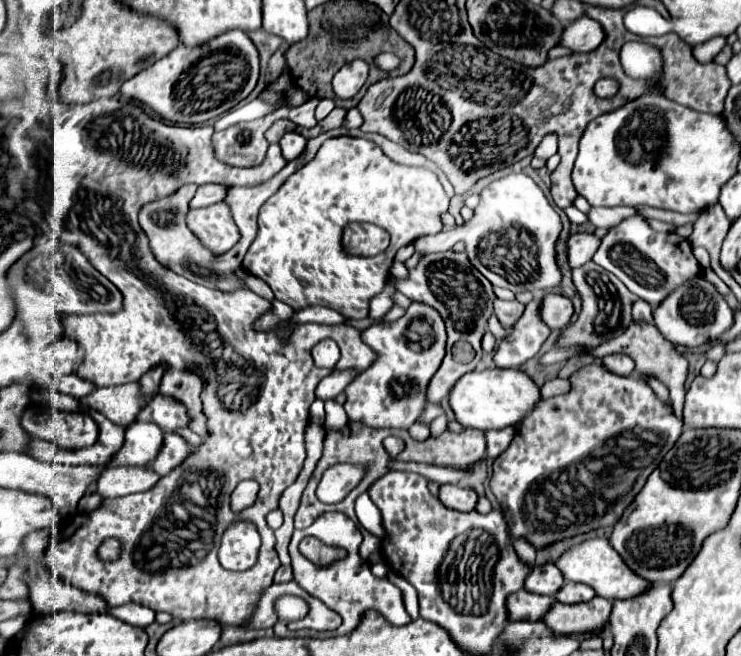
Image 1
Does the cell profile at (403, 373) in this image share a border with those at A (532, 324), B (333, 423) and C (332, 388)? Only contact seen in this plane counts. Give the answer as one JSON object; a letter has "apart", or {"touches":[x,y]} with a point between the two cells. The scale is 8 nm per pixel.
{"A":"apart","B":{"touches":[345,413]},"C":{"touches":[349,382]}}

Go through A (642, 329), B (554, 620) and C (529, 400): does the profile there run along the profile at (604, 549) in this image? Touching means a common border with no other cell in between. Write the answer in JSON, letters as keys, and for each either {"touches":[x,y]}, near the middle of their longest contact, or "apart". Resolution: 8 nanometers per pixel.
{"A":"apart","B":{"touches":[603,597]},"C":"apart"}

